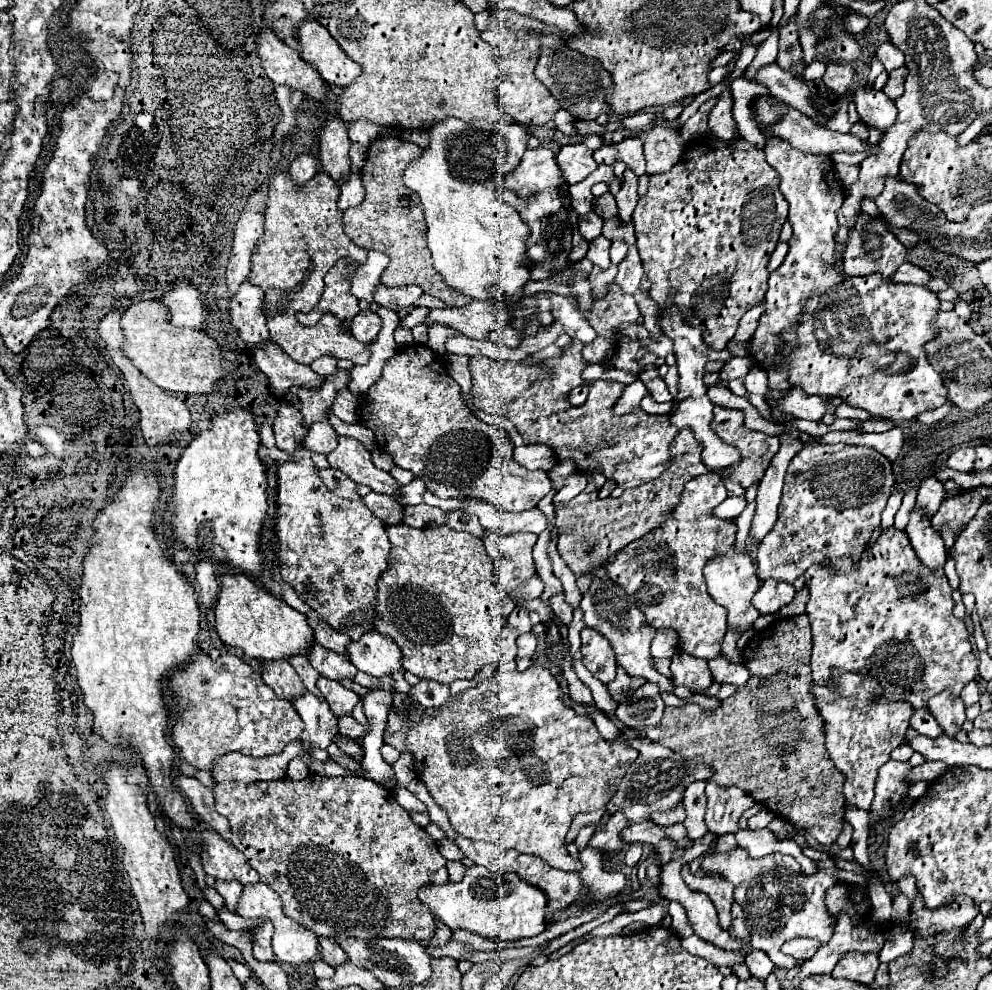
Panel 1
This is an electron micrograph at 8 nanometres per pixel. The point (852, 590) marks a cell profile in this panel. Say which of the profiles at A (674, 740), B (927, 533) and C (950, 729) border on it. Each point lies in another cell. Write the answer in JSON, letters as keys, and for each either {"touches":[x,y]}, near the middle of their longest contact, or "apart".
{"A":{"touches":[812,645]},"B":{"touches":[916,553]},"C":{"touches":[941,692]}}

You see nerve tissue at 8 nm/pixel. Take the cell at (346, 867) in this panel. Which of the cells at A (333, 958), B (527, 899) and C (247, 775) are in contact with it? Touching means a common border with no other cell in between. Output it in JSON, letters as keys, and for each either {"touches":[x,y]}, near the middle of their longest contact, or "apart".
{"A":{"touches":[327,937]},"B":{"touches":[423,902]},"C":{"touches":[250,782]}}

